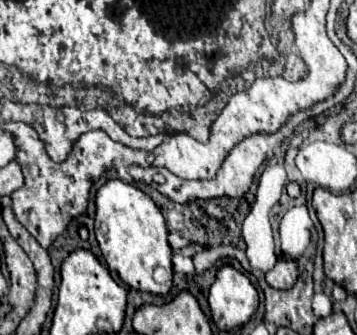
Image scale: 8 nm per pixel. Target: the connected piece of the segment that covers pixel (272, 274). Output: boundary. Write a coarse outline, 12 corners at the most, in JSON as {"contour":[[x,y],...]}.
{"contour":[[280,257],[266,273],[274,289],[290,289],[296,283],[296,261]]}

